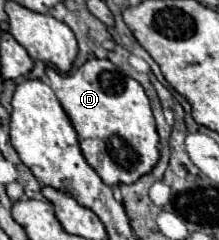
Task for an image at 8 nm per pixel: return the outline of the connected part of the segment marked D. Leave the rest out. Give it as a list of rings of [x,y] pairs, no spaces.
[[[91,58],[81,68],[77,68],[75,74],[63,74],[63,76],[55,68],[47,66],[47,78],[49,78],[49,84],[51,84],[53,92],[57,94],[63,110],[69,114],[73,128],[77,130],[81,152],[83,152],[85,160],[101,176],[101,180],[107,186],[133,184],[141,176],[145,176],[153,170],[153,166],[159,160],[159,148],[157,148],[159,134],[155,128],[155,118],[151,114],[149,98],[145,96],[145,90],[137,80],[123,74],[109,60],[99,60],[99,58]]]

